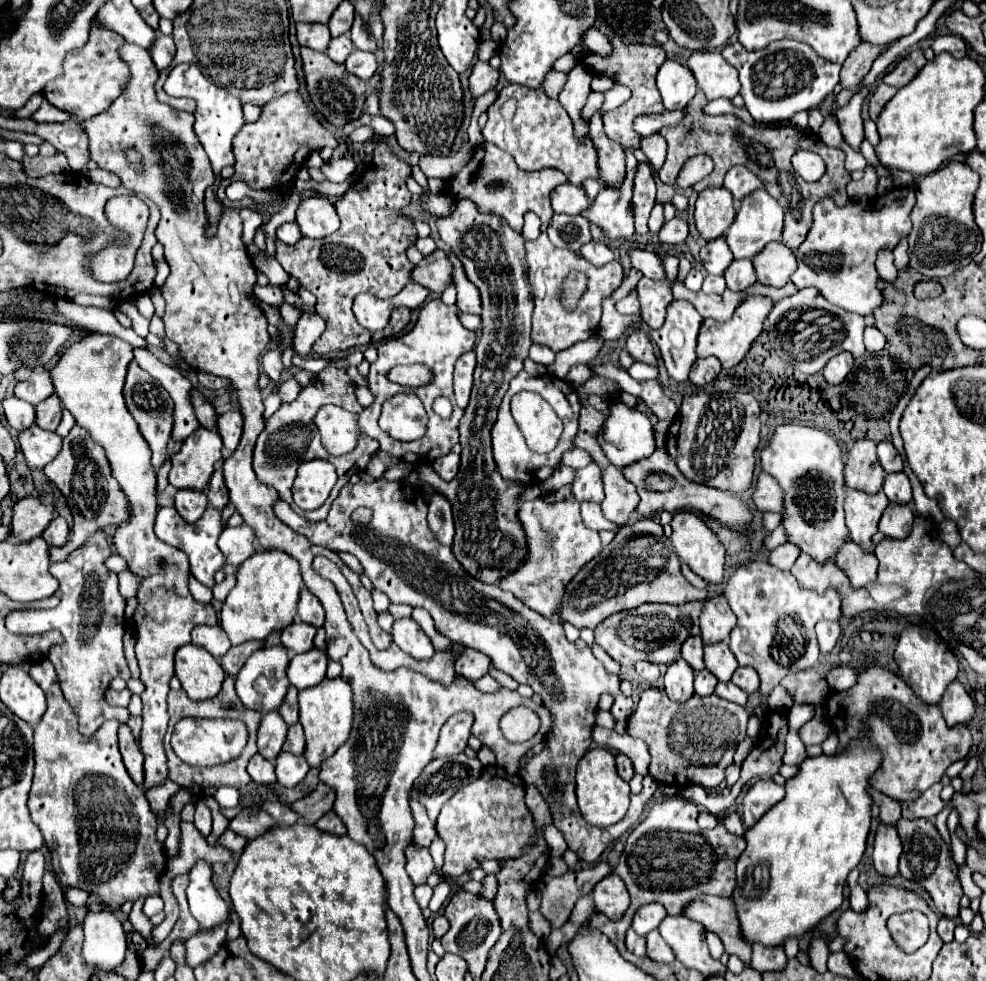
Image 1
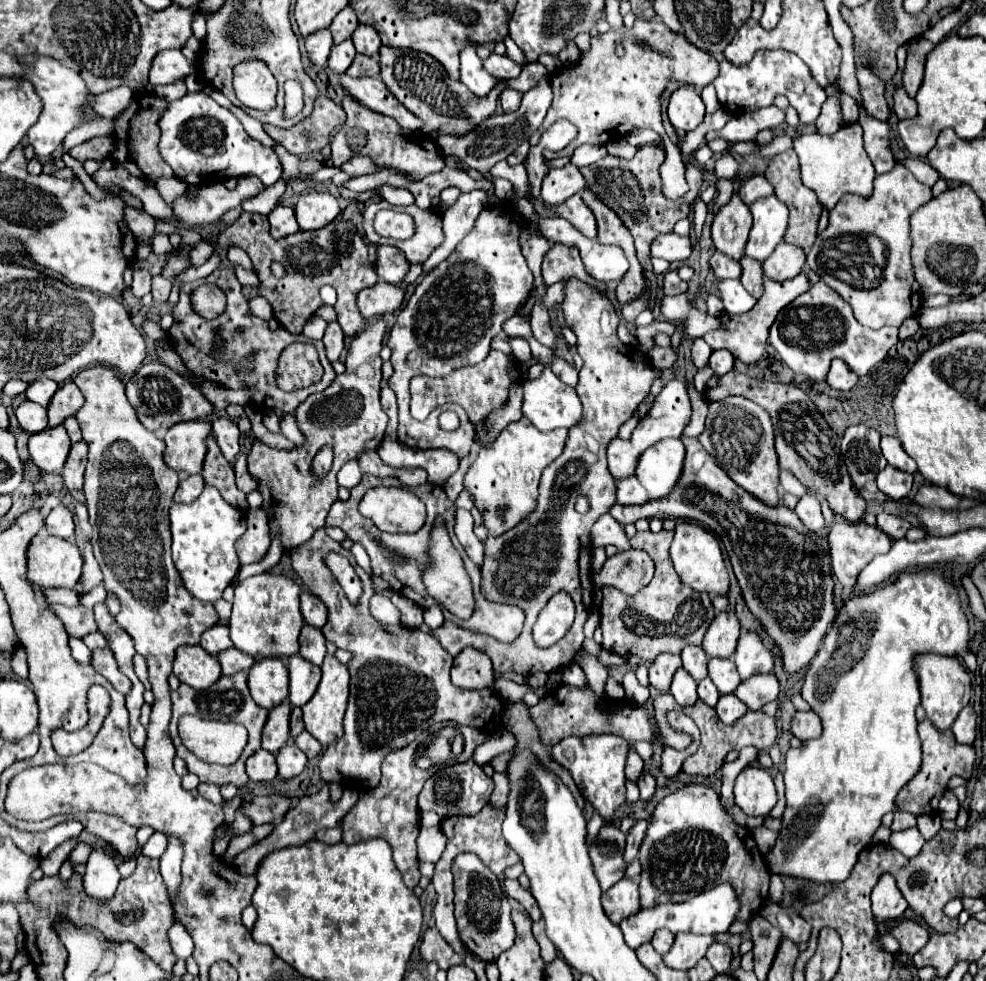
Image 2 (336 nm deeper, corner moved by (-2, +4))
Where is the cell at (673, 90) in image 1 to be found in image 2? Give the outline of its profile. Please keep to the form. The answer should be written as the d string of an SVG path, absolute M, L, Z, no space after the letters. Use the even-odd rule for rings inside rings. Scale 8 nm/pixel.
M679 87L669 101L669 119L675 129L693 131L705 117L705 105L693 87Z

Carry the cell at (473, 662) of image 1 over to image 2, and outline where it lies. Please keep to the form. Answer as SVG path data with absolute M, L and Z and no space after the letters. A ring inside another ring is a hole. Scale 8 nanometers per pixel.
M473 647L463 649L455 657L455 663L451 669L451 681L461 689L491 687L493 685L491 659Z

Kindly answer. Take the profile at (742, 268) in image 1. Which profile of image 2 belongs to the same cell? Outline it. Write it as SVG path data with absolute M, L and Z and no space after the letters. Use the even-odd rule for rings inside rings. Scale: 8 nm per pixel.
M743 257L741 259L741 267L743 267L743 275L741 275L743 287L755 299L759 299L763 295L763 269L761 269L761 263L751 259L751 257Z

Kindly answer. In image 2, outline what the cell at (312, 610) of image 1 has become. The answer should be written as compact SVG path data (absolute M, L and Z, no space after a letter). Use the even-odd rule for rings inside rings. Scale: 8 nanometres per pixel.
M311 591L301 593L301 613L303 613L307 625L321 629L327 623L327 607Z

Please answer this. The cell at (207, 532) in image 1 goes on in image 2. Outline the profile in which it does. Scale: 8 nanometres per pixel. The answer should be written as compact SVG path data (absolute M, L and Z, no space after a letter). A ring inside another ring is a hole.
M205 487L193 503L173 503L171 511L173 535L173 563L185 583L185 589L201 601L217 601L223 589L239 573L239 559L235 553L237 539L247 531L247 515L231 507L215 487Z

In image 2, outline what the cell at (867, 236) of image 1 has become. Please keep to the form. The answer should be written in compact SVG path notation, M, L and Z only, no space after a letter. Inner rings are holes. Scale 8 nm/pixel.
M897 163L889 173L875 177L875 191L869 199L859 199L857 195L845 195L835 209L829 213L829 227L817 237L813 249L807 255L809 267L819 273L821 281L827 283L831 289L835 289L853 309L855 319L869 327L879 329L885 325L899 327L907 317L913 317L921 309L921 287L913 277L913 265L911 265L911 237L909 237L909 217L913 211L917 211L921 205L925 205L931 199L931 187L919 183L903 163ZM843 235L867 235L867 237L879 237L887 251L879 253L835 253L835 249L853 249L851 243L843 243Z

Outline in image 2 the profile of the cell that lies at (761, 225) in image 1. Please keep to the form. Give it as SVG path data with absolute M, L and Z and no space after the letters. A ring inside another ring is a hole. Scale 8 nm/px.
M763 197L751 205L753 227L749 235L749 243L745 247L745 255L757 261L765 261L773 249L781 243L787 231L789 211L775 197Z

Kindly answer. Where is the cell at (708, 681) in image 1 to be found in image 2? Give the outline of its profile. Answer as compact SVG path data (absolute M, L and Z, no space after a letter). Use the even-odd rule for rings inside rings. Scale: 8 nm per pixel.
M709 677L699 683L699 699L703 703L707 703L709 707L715 707L715 703L719 699L719 691L717 691L717 687L713 685L713 681Z

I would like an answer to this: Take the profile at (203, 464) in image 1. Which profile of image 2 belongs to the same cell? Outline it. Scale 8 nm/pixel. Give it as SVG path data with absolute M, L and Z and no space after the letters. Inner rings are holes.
M183 421L171 427L163 441L165 441L165 463L173 471L181 475L201 473L207 445L205 439L211 431L211 423L207 421Z

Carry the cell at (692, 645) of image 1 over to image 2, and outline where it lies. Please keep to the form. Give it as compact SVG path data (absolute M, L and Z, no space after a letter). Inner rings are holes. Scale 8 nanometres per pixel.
M687 645L681 651L681 659L683 659L683 669L699 683L701 679L707 677L707 655L701 647L697 645Z

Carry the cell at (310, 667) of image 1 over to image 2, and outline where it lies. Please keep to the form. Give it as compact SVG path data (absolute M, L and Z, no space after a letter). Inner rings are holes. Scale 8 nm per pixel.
M291 655L289 663L289 701L293 707L303 707L317 691L321 681L321 669L307 663L301 655Z

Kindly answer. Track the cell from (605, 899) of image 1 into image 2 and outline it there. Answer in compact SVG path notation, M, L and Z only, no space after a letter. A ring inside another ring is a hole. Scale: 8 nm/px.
M621 879L609 891L603 893L603 907L607 917L619 925L627 915L633 915L641 909L639 905L639 885L635 879Z

